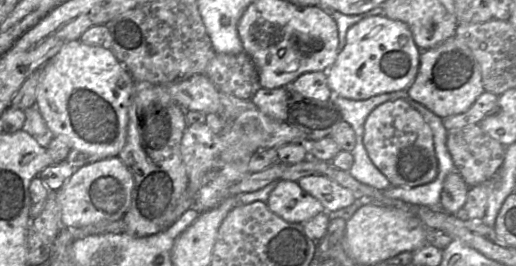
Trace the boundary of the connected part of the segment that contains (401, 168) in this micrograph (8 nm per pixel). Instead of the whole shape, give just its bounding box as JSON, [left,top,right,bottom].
[363,99,438,187]

